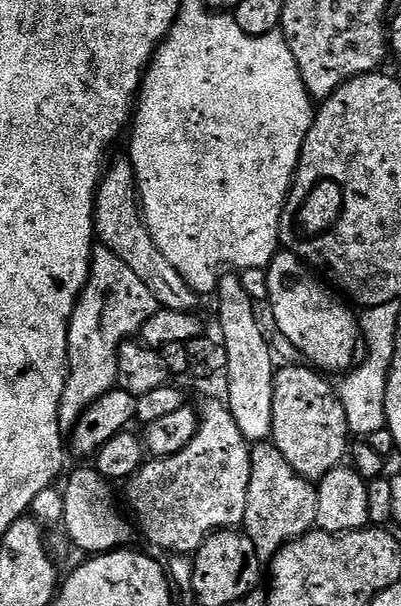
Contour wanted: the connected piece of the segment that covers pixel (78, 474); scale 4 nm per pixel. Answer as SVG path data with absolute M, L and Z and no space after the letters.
M82 467L74 470L68 477L62 495L62 517L69 537L85 554L106 554L119 550L130 539L130 531L118 515L114 495L109 488L109 480L99 474L97 468Z

